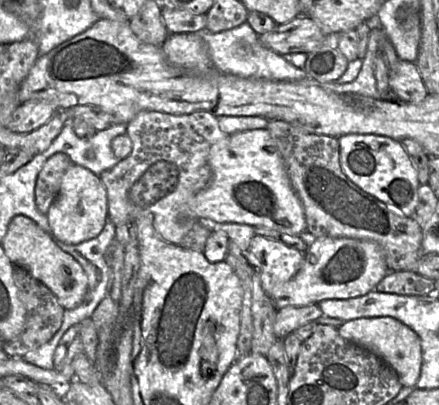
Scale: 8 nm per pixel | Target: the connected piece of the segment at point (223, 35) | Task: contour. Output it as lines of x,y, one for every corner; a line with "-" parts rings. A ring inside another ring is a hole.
244,22
238,27
217,33
206,29
196,32
207,44
209,56
216,70
243,78
257,78
275,81
298,81
306,78
301,68
287,61
283,55
266,48
259,41
259,35

